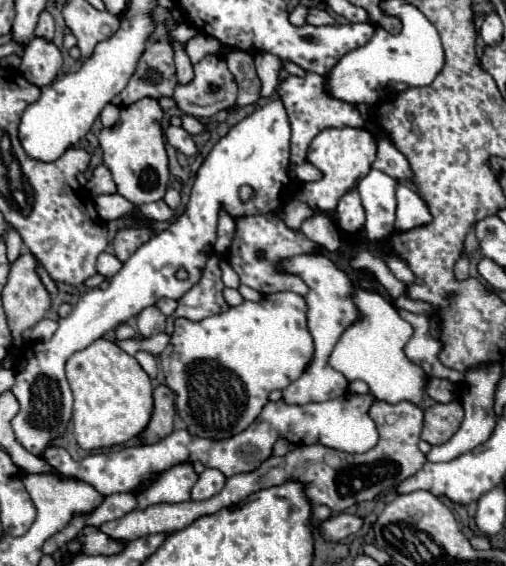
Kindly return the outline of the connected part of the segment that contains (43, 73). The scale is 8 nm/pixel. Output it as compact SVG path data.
M35 37L25 47L19 71L29 83L43 87L45 83L51 83L57 77L59 69L61 69L61 51L53 41Z

